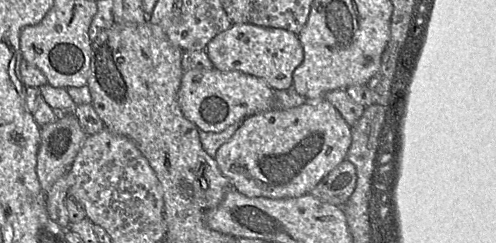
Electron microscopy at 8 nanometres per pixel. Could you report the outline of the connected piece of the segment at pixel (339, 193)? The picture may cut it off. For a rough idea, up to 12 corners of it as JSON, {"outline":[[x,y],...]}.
{"outline":[[344,160],[309,193],[344,206],[357,181]]}

